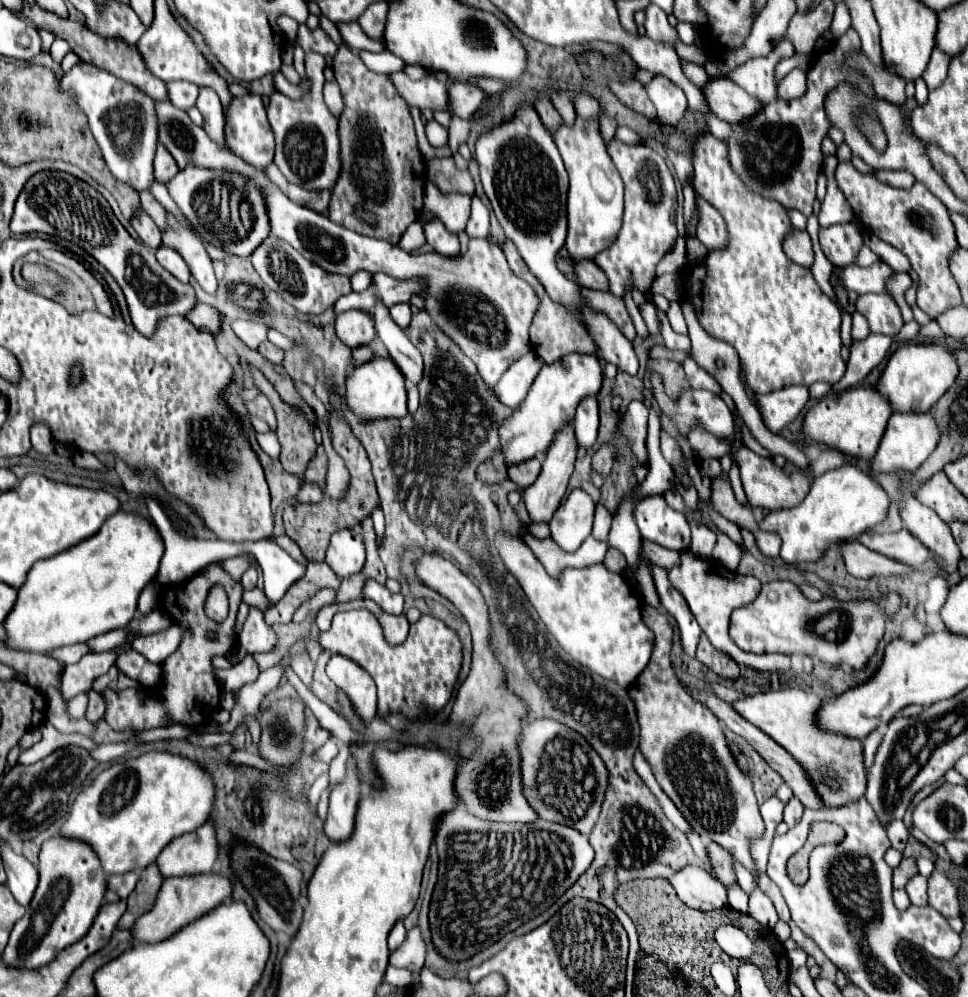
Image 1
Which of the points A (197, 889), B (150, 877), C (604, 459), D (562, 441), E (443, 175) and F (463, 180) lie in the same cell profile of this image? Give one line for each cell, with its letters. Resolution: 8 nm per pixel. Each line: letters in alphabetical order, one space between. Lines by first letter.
A
B
C
D
E F

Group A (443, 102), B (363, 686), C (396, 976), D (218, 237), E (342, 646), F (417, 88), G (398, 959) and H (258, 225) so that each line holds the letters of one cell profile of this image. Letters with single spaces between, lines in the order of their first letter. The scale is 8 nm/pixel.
A F
B
C
D H
E
G

